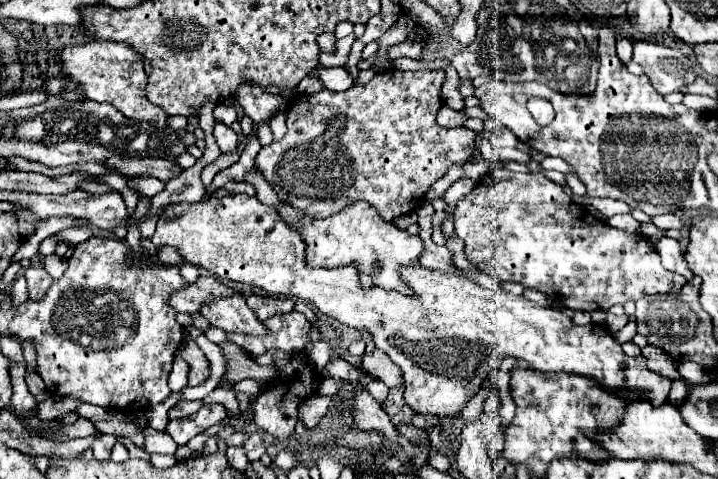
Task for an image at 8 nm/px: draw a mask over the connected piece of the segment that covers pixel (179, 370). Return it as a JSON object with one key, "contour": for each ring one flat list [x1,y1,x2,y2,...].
{"contour":[[176,356,168,377,168,385,172,392,179,392,187,385,188,372,188,364,180,356]]}

